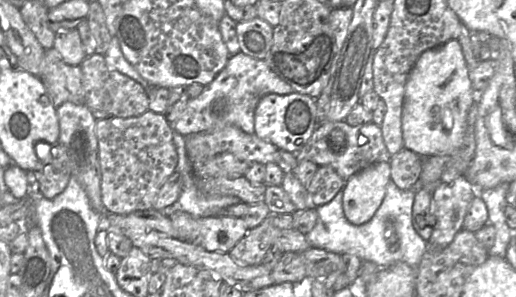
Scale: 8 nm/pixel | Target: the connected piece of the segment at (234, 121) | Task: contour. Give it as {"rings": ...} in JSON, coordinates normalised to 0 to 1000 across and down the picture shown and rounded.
{"rings":[[[469,175],[446,182],[438,222],[417,266],[384,327],[368,330],[353,387],[329,418],[337,441],[357,458],[440,421],[490,451],[492,380],[504,333],[517,316],[560,320],[568,310],[568,296],[523,232],[514,199],[494,199]]]}

